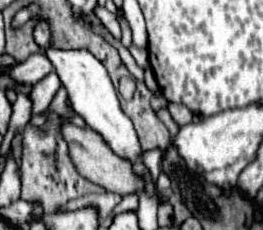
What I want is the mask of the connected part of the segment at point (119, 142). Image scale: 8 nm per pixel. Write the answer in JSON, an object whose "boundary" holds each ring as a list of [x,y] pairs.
{"boundary":[[[44,18],[42,20],[36,20],[34,24],[34,40],[40,48],[46,50],[46,56],[50,58],[56,74],[60,76],[64,88],[68,90],[68,98],[72,102],[72,108],[76,114],[80,114],[86,124],[102,134],[102,138],[108,142],[108,146],[122,158],[128,158],[134,166],[134,172],[142,174],[146,180],[148,180],[148,186],[146,186],[146,192],[152,192],[154,190],[154,184],[152,184],[152,178],[150,178],[150,172],[144,168],[142,164],[142,148],[140,148],[140,142],[136,138],[136,132],[134,132],[134,126],[130,122],[130,118],[120,110],[120,102],[118,102],[118,96],[116,96],[116,90],[110,82],[110,76],[106,72],[106,68],[102,66],[102,62],[98,62],[98,58],[94,58],[94,54],[90,54],[88,50],[60,50],[52,44],[52,30],[50,30],[50,22],[46,22]]]}

